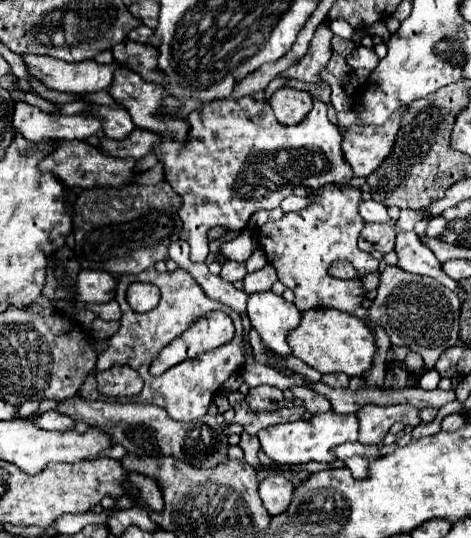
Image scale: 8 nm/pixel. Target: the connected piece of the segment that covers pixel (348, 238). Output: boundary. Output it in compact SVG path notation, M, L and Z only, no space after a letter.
M337 185L321 187L315 191L313 203L307 209L297 211L297 213L285 213L285 217L281 221L263 225L257 233L257 239L259 239L259 245L265 251L265 257L269 259L269 263L275 265L279 281L295 293L295 305L299 311L307 311L313 307L331 307L331 309L345 311L349 315L355 315L369 325L369 329L375 337L377 353L375 353L371 369L363 375L363 381L371 389L375 389L375 387L383 387L385 373L387 373L387 365L385 365L387 351L391 349L391 341L389 341L385 329L381 325L369 321L367 309L361 307L361 303L365 299L363 283L359 279L351 279L351 281L333 279L327 273L329 265L335 261L351 261L361 277L375 273L379 269L379 261L357 247L359 233L365 225L365 221L357 213L357 205L361 201L363 201L363 197L361 197L359 189L337 187Z

